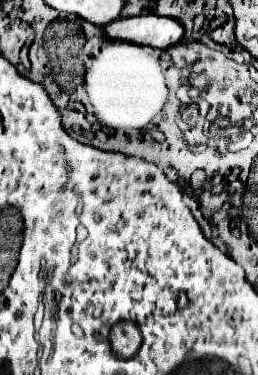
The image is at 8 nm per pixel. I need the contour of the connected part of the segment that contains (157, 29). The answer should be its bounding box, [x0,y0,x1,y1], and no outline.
[104,16,184,50]

